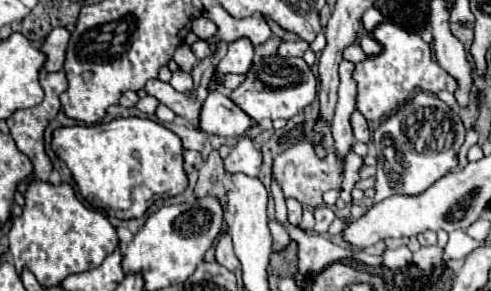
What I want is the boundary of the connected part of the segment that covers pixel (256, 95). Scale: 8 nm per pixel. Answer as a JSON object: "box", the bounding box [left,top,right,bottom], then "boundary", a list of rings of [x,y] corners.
{"box":[231,57,319,123],"boundary":[[[259,57],[245,75],[245,81],[231,93],[231,101],[239,105],[255,123],[263,119],[291,119],[317,99],[319,79],[301,57]]]}

